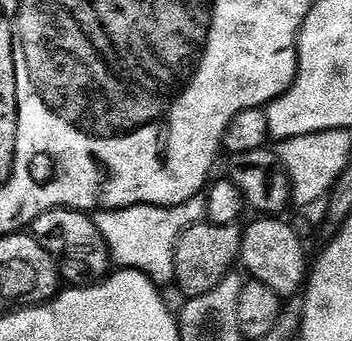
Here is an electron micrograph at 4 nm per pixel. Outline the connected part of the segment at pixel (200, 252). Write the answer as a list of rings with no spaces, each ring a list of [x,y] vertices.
[[[205,220],[197,222],[178,238],[174,249],[174,280],[173,285],[183,290],[186,298],[205,298],[224,279],[231,277],[234,262],[239,261],[242,253],[243,227],[235,224],[232,226],[217,226]]]

